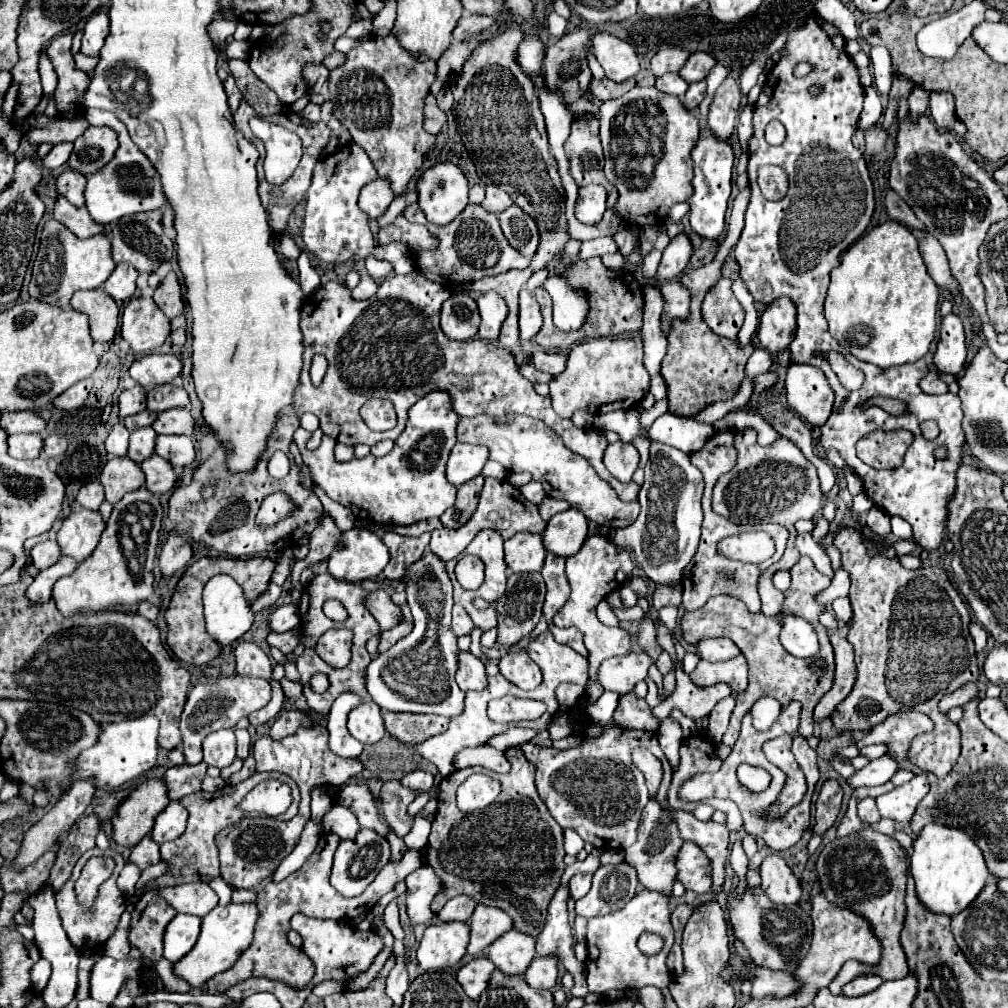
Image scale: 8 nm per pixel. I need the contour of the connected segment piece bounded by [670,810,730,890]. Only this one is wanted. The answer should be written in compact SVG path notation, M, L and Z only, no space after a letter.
M670 810L674 822L678 822L680 834L684 840L692 840L710 858L714 866L714 890L724 882L724 864L728 858L728 842L730 842L730 832L726 824L718 824L712 820L696 820L690 812L674 812Z

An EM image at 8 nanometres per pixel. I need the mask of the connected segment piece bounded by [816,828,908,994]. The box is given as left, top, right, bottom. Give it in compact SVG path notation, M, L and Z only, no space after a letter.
M866 828L848 838L836 838L824 844L824 850L816 862L818 882L822 886L822 892L832 904L854 908L858 914L868 918L868 922L874 926L874 932L878 934L884 948L882 960L874 968L864 964L846 964L842 974L838 974L838 978L834 978L828 986L832 994L840 994L842 986L850 982L852 978L856 978L858 974L874 972L882 976L884 980L896 980L908 974L906 956L900 946L900 932L902 932L902 922L906 914L906 906L904 906L906 860L908 860L908 852L900 848L896 840L892 840L890 836L878 834L872 828Z

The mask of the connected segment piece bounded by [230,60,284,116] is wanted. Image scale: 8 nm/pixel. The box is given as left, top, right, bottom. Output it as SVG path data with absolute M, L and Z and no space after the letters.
M230 60L230 74L234 76L244 100L256 110L256 114L270 116L284 110L284 104L278 100L278 96L256 78L246 60Z

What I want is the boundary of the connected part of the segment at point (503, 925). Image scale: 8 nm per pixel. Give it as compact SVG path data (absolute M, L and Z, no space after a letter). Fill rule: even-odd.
M478 904L470 918L470 944L468 954L478 956L484 948L488 948L494 940L498 940L504 932L512 930L512 920L504 910Z

